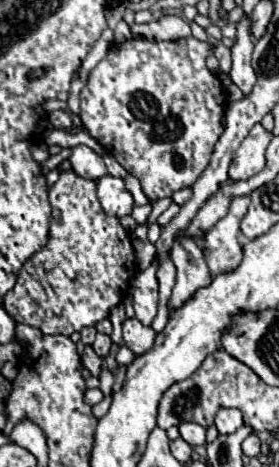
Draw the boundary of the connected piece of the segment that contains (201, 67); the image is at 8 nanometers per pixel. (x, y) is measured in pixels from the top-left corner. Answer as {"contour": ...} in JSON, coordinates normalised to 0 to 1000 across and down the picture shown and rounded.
{"contour":[[[692,75],[663,79],[663,84],[634,84],[634,88],[534,88],[534,84],[477,79],[477,84],[441,88],[441,92],[405,92],[391,101],[391,118],[341,139],[341,148],[319,156],[319,165],[305,173],[305,186],[290,191],[290,259],[297,259],[305,276],[326,285],[326,293],[341,293],[355,302],[355,310],[376,319],[376,328],[405,332],[427,345],[427,353],[441,353],[455,362],[462,375],[498,383],[498,392],[513,400],[513,413],[527,418],[534,430],[613,422],[627,409],[685,400],[706,388],[706,379],[735,366],[735,358],[749,353],[763,310],[799,285],[792,255],[799,255],[806,229],[814,229],[814,199],[806,199],[806,186],[799,186],[792,169],[771,156],[756,156],[735,139],[749,118],[763,118],[763,101],[742,88],[699,84]]]}

